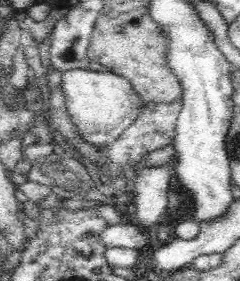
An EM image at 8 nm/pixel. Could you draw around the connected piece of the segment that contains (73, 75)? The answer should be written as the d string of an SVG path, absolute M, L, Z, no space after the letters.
M84 68L61 72L61 90L65 106L78 136L90 145L98 147L118 139L126 127L130 127L138 115L139 93L125 77L111 71L92 71Z

